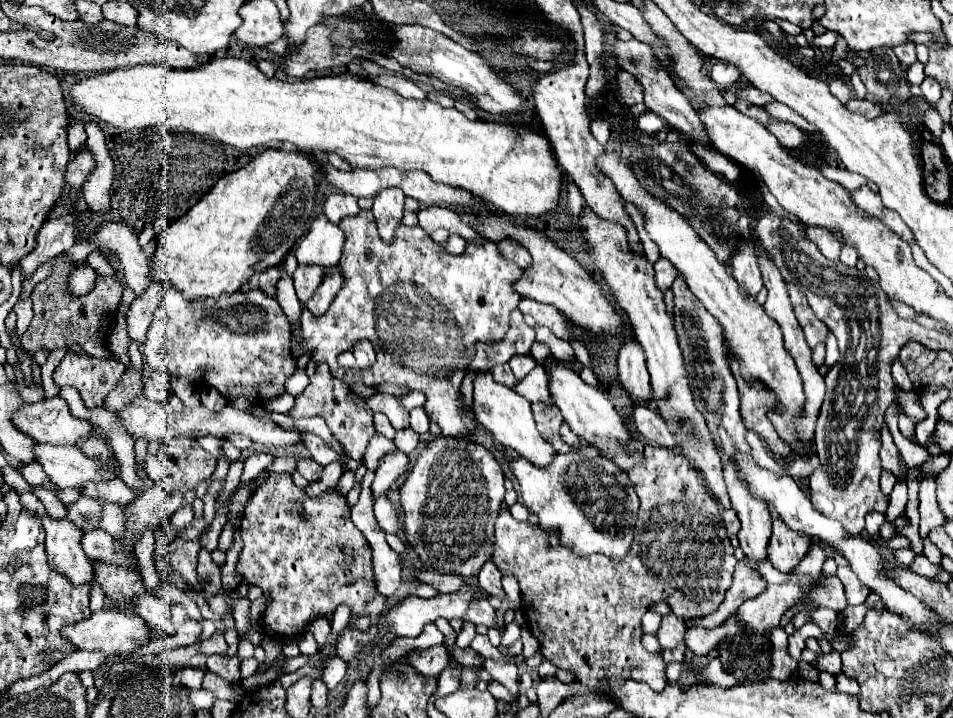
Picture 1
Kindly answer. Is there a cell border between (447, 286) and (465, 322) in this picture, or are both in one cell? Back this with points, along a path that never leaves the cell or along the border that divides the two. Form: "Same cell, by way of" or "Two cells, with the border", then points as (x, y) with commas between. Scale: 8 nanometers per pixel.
Same cell, by way of (460, 303)

